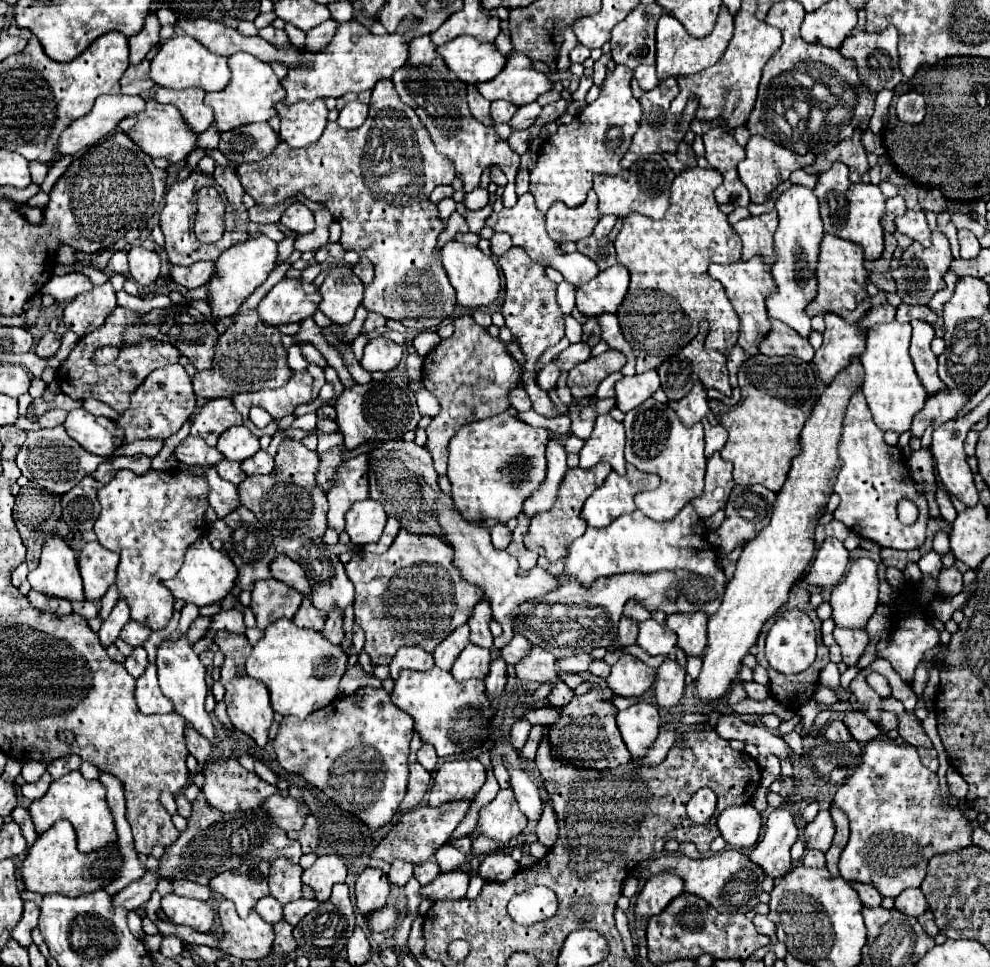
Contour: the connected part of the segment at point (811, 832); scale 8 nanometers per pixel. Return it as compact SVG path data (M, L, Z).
M819 811L817 817L807 823L805 827L805 843L809 849L819 849L819 851L827 851L831 847L833 835L835 835L835 825L831 819L829 811Z

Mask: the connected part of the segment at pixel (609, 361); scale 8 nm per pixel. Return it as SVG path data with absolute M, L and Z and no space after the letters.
M609 349L597 357L587 359L585 363L577 365L575 369L571 369L567 387L571 389L575 399L591 397L595 393L597 385L603 381L603 377L607 377L613 371L619 371L623 365L625 365L625 355L615 349Z

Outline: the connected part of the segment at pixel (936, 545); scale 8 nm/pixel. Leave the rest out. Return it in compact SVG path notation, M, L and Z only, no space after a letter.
M939 531L939 535L935 535L935 539L933 539L933 549L935 549L939 555L943 555L943 553L949 551L949 535L947 535L945 531Z

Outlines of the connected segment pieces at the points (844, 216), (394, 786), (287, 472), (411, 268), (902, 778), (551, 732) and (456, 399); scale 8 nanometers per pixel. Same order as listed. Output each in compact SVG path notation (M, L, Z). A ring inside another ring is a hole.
M833 163L829 171L819 173L815 195L821 205L821 219L825 225L825 231L859 243L863 247L865 259L879 259L883 253L883 227L881 217L885 215L885 197L877 185L865 185L865 183L851 183L847 177L847 165Z
M361 687L353 695L337 697L331 705L307 715L303 721L283 717L273 747L283 769L299 773L339 807L377 829L391 821L403 801L411 737L413 717L399 711L385 689Z
M283 441L275 455L275 469L271 475L251 475L247 477L239 489L239 501L251 509L263 527L271 535L281 537L297 537L305 535L313 539L317 545L323 543L323 533L327 529L327 495L317 485L317 469L319 455L317 451L309 451L303 443Z
M391 79L375 85L369 117L359 129L345 131L335 121L329 121L315 145L293 149L281 141L263 161L239 165L237 175L245 191L261 207L277 207L303 193L331 211L343 229L343 249L357 251L359 257L367 257L375 267L375 279L365 285L363 307L367 311L397 321L451 317L457 303L455 289L439 257L433 257L437 237L445 225L429 195L437 185L453 183L455 165L437 153L425 125L395 93ZM409 279L419 279L419 291L417 297L413 295L405 301L403 293L411 283ZM415 303L419 317L415 315Z
M873 739L871 743L867 743L863 763L857 767L853 777L849 777L845 785L839 787L831 805L841 809L851 825L849 843L839 859L841 877L845 881L861 883L869 883L871 879L871 883L883 897L897 897L903 889L919 887L925 879L925 867L933 855L945 851L959 851L971 845L973 827L967 823L959 807L943 809L937 775L921 763L917 749L907 743L897 745L883 739Z
M593 685L589 693L579 697L575 695L567 705L557 709L559 721L547 727L547 735L549 735L551 753L561 763L603 771L603 769L613 769L631 761L631 753L627 751L615 723L617 707L611 701L603 699L601 691L603 689L599 685Z
M469 315L453 319L455 331L449 339L443 339L423 363L423 385L431 391L441 411L433 417L427 427L427 449L435 461L435 471L445 475L447 467L447 443L453 433L463 425L479 419L487 419L503 413L509 407L507 393L509 389L521 383L519 363L507 353L505 345L499 339L493 339L487 329L479 327Z

